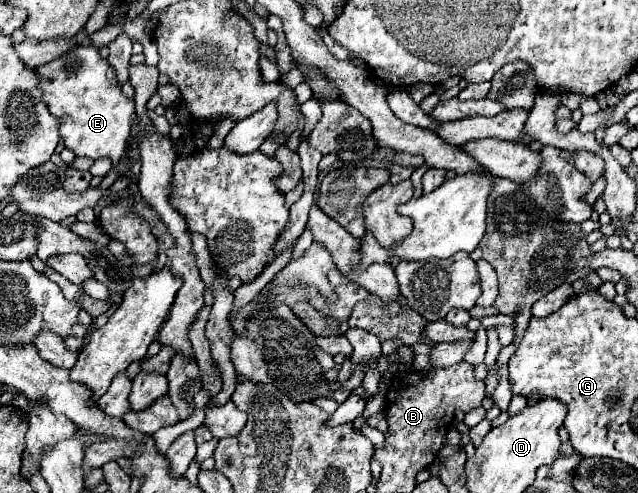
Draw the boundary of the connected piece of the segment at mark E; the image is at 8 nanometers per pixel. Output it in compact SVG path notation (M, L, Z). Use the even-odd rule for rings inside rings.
M74 46L74 50L68 50L66 54L68 56L60 56L34 68L34 74L40 80L42 100L50 114L58 120L66 148L70 148L76 156L88 156L94 160L110 156L112 164L118 164L132 128L134 100L122 94L114 68L108 60L100 58L96 48Z

